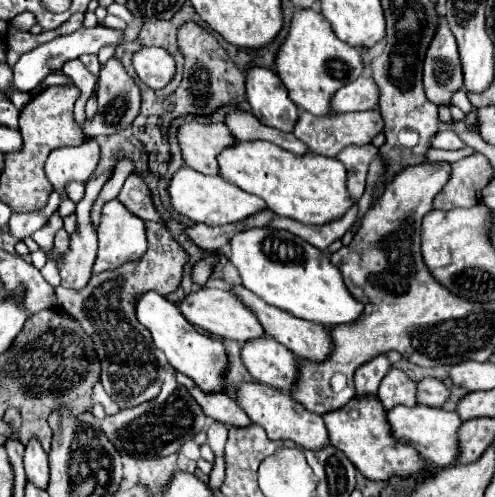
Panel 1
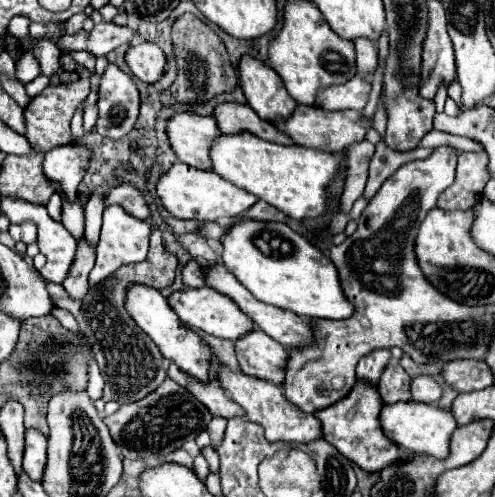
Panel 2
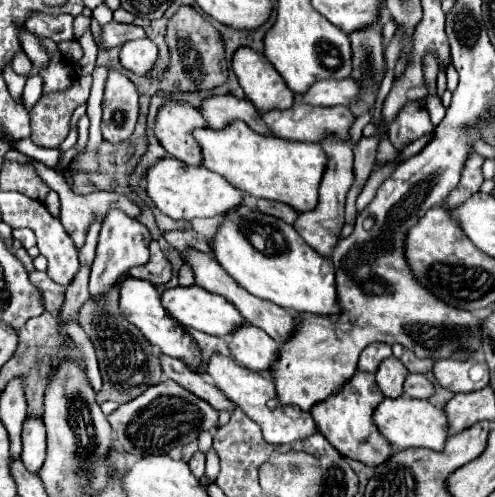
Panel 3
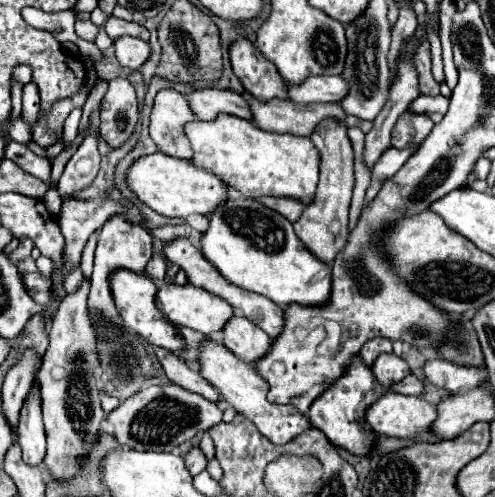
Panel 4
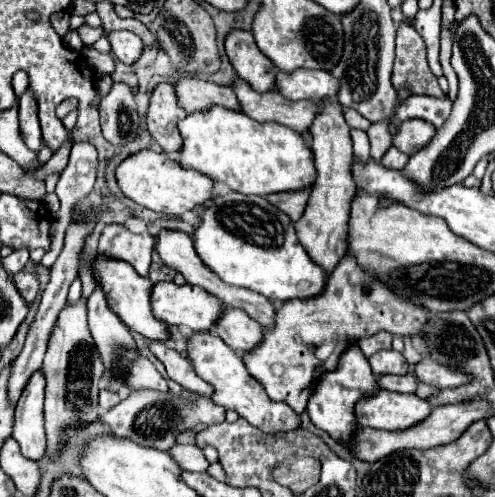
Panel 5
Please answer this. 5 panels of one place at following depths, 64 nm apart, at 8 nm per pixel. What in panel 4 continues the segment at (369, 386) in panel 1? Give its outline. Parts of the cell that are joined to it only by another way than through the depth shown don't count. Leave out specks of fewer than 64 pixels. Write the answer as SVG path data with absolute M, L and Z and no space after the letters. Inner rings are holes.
M380 336L380 338L368 340L368 342L362 346L360 356L364 358L364 362L366 362L368 366L372 366L372 362L376 360L376 356L382 354L382 352L392 352L392 342L390 342L390 340L384 340L384 338Z

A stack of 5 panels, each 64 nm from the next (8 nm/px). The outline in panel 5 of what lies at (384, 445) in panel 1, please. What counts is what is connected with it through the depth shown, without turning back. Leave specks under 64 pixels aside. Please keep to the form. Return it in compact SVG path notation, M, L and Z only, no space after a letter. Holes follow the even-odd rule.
M348 344L346 352L340 356L336 370L332 372L324 372L324 376L320 376L310 400L308 400L308 414L310 420L316 428L328 432L334 440L348 440L352 436L352 430L358 428L356 418L354 418L354 404L376 392L378 384L376 384L376 376L370 370L370 364L366 360L366 356L360 352L358 344Z

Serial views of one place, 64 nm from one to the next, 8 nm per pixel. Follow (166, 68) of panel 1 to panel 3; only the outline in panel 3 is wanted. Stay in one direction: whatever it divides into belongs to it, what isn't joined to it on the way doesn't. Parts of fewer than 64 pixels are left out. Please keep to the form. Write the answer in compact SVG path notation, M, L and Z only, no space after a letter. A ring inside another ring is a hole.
M150 38L130 40L120 46L120 64L126 70L132 70L134 74L146 76L156 62L156 54L158 54L158 48Z

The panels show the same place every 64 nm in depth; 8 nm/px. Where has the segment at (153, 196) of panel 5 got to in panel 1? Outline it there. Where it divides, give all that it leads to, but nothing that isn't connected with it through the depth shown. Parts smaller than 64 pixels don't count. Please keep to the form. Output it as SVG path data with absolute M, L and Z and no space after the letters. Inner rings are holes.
M182 166L168 182L168 196L172 208L188 216L194 222L204 222L210 226L220 226L228 222L238 222L262 208L266 208L266 202L254 194L248 194L234 186L232 182L226 182L222 176L204 176L200 172L194 172L188 166Z

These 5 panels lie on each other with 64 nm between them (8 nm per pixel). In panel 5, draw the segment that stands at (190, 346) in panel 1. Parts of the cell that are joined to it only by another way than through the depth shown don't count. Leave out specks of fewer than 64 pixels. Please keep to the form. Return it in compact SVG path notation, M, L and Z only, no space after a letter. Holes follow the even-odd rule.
M94 256L92 274L94 274L94 280L100 284L100 288L104 288L108 306L112 308L112 312L116 312L120 316L120 320L128 328L132 328L134 332L140 332L148 340L166 340L168 338L168 326L164 326L164 322L156 320L152 314L152 308L150 308L152 282L148 278L138 276L138 272L130 264L124 264L124 260L108 260L108 256Z

